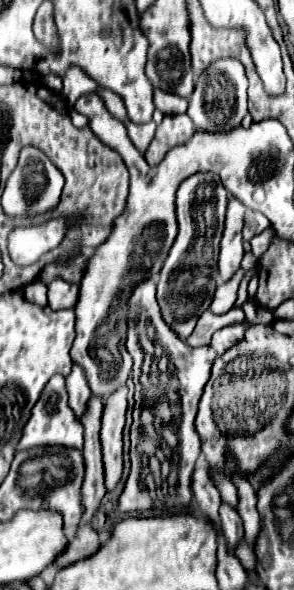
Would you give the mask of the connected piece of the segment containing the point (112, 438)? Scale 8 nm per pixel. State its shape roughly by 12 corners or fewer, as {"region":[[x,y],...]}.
{"region":[[127,386],[105,400],[101,416],[107,490],[123,472]]}

